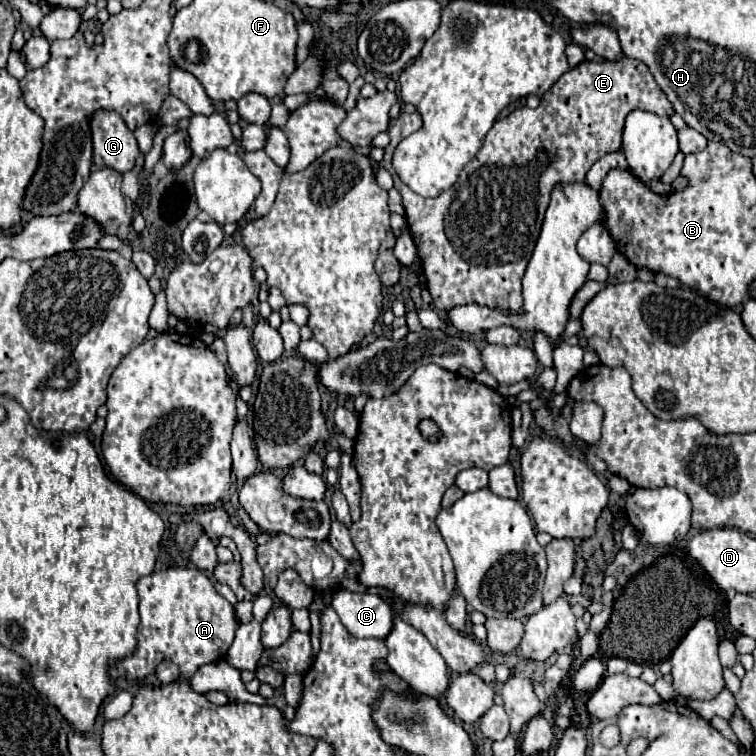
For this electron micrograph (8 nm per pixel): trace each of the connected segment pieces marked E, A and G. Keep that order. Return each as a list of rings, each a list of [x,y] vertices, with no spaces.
[[[623,57],[617,63],[609,61],[581,61],[577,67],[569,69],[543,97],[537,109],[521,107],[509,113],[507,117],[493,123],[489,133],[483,139],[477,155],[463,167],[457,183],[443,191],[439,197],[425,199],[413,193],[395,173],[391,165],[391,157],[399,141],[415,133],[423,119],[415,113],[401,113],[391,121],[387,133],[391,137],[389,147],[385,147],[383,167],[391,173],[395,181],[395,189],[401,191],[405,217],[409,231],[413,235],[417,255],[423,265],[423,275],[427,279],[427,289],[433,297],[433,307],[439,311],[449,311],[457,305],[479,305],[489,309],[505,309],[505,311],[521,311],[521,279],[525,267],[535,249],[535,241],[541,231],[541,223],[545,217],[545,209],[551,201],[551,191],[557,185],[583,181],[587,171],[595,161],[599,161],[607,153],[621,151],[623,125],[631,111],[641,109],[665,117],[673,113],[671,103],[657,87],[653,75],[647,65],[637,59]]]
[[[173,567],[173,569],[155,571],[137,581],[137,591],[141,599],[139,601],[141,623],[139,623],[139,633],[137,633],[137,647],[133,655],[123,657],[115,663],[109,663],[111,679],[145,679],[155,673],[155,667],[163,659],[171,659],[179,667],[181,675],[189,679],[199,667],[223,659],[225,649],[229,649],[229,645],[233,643],[239,623],[235,619],[233,605],[215,591],[213,581],[203,571],[199,571],[197,567]]]
[[[97,109],[89,117],[93,139],[93,163],[119,173],[131,171],[139,155],[137,139],[123,117],[111,109]]]

